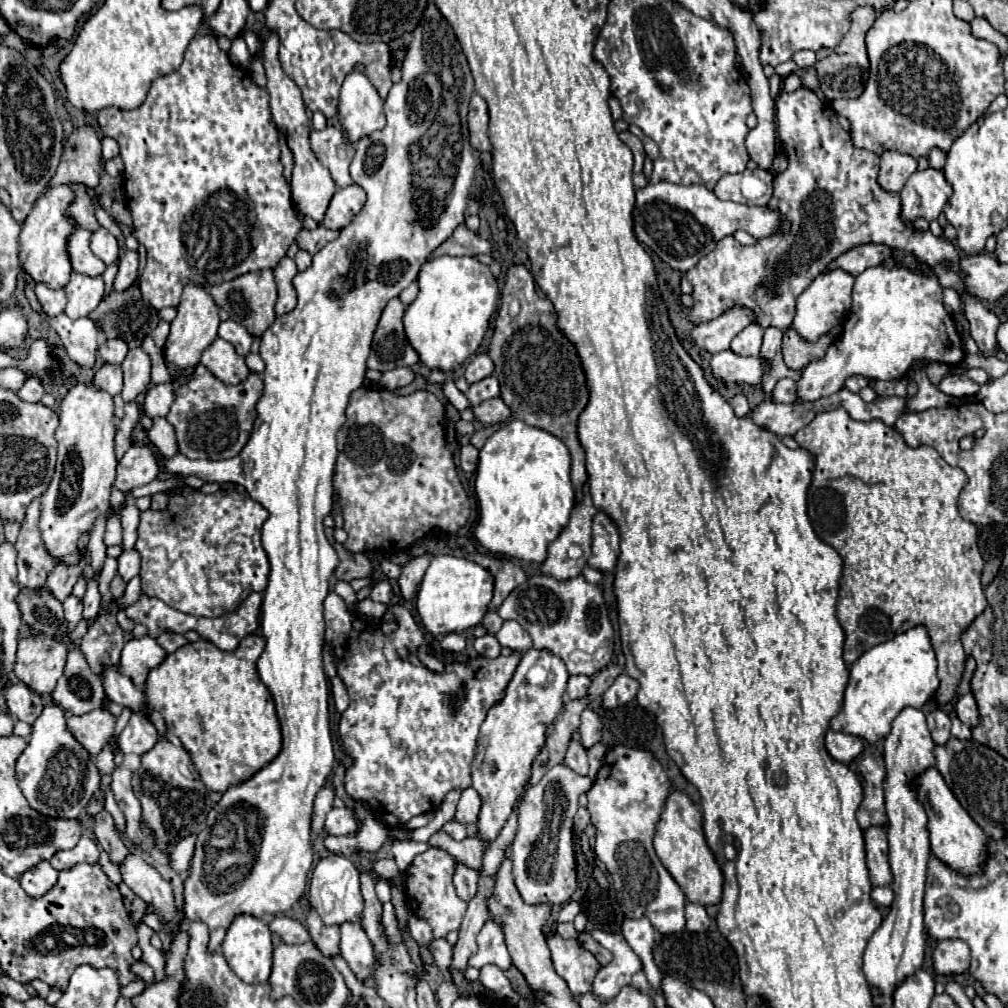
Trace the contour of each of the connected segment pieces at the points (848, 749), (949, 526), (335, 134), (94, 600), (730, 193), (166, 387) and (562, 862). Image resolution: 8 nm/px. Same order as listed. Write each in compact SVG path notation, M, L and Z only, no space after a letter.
M835 730L827 732L825 746L827 746L827 752L843 764L849 764L855 756L859 756L859 752L863 752L863 740L859 736L851 736Z
M845 408L819 412L813 422L801 428L793 438L815 456L807 502L813 530L823 542L831 544L845 562L841 598L837 602L837 618L845 630L845 664L851 666L867 648L887 642L913 626L925 626L939 662L937 674L941 686L935 698L941 704L953 700L965 662L961 634L987 606L981 586L984 560L977 546L977 526L963 520L957 510L967 474L961 468L945 464L935 448L911 448L891 426L885 426L881 420L857 422Z
M327 126L319 132L311 130L309 140L311 140L313 154L325 168L329 168L335 184L339 188L353 184L351 174L349 174L349 164L355 154L355 148L353 144L343 142L343 132L339 128Z
M97 572L91 582L87 584L87 592L85 592L85 598L83 598L83 618L93 618L97 616L99 612L99 606L101 606L101 594L99 594L99 576L101 572Z
M727 174L715 186L715 196L731 202L749 202L741 192L741 174Z
M189 374L181 376L181 378L173 378L165 384L159 384L155 386L153 390L147 392L147 398L145 398L145 418L141 420L141 426L143 428L149 428L151 426L151 418L153 416L167 416L169 412L169 406L173 402L173 390L177 384L181 384Z
M565 764L551 768L537 784L531 784L521 796L519 828L511 844L513 878L521 898L527 904L563 904L575 888L575 852L573 852L573 816L577 812L577 800L589 792L593 780L571 772Z

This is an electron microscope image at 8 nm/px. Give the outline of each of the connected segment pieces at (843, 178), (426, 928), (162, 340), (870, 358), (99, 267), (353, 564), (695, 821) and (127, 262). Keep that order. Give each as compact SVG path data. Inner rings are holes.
M799 88L795 92L781 92L775 100L775 120L777 120L777 136L783 142L785 156L789 160L787 170L775 174L773 196L767 202L767 208L779 210L781 220L789 224L787 232L777 232L757 240L753 246L739 244L733 236L725 236L719 240L713 252L703 256L695 268L691 268L685 276L693 284L693 308L689 312L689 320L693 324L703 324L721 316L727 308L735 308L735 304L747 304L747 308L755 308L755 324L761 328L783 328L787 330L795 318L795 302L799 294L821 274L827 270L831 260L837 260L843 252L861 246L861 244L887 244L891 248L911 252L919 260L931 264L943 264L943 260L959 260L959 248L947 238L933 236L931 230L915 232L911 224L903 224L899 216L899 194L887 192L879 186L879 156L875 152L859 150L851 144L851 136L839 124L837 114L825 106L815 92L807 88Z
M411 916L409 918L409 930L411 930L411 936L413 940L419 944L419 946L427 946L431 944L433 940L433 932L431 932L431 926L419 918L419 916Z
M160 319L158 326L153 330L152 336L156 345L163 350L170 331L170 324Z
M881 264L867 268L855 278L853 306L843 322L843 332L821 360L813 360L801 370L801 378L795 384L795 404L815 402L839 392L849 376L861 374L871 380L897 380L915 364L941 362L955 366L963 358L963 338L957 334L955 322L951 326L939 280L927 276L927 272L911 272L903 264Z
M77 228L77 232L71 234L69 248L67 248L69 256L71 256L71 264L73 264L73 270L79 274L101 276L105 270L105 264L91 252L89 236L91 236L91 232L83 230L83 228Z
M325 528L325 534L327 534L327 540L337 550L337 556L339 556L339 570L335 568L335 578L337 580L351 582L355 578L369 578L373 574L371 562L369 562L369 558L365 554L347 552L339 542L335 542L335 538L331 534L331 528Z
M671 790L663 812L659 816L659 824L655 828L655 852L663 866L671 872L673 880L683 888L683 894L689 902L707 906L707 904L719 904L721 900L721 886L723 886L723 874L721 868L715 862L715 856L711 854L705 836L703 836L703 818L699 808L691 802L691 798L685 792Z
M127 250L125 258L119 264L119 272L115 276L115 290L127 290L135 278L137 278L137 268L139 268L139 252Z

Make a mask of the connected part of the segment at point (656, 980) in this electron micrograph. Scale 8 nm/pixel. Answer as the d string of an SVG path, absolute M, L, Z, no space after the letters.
M647 918L623 922L623 936L625 936L627 944L641 958L649 984L657 992L661 992L661 972L655 968L655 962L653 962L653 934L655 934L655 930Z

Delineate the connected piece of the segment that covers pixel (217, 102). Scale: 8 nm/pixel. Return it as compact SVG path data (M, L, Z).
M197 34L187 50L185 50L185 58L183 64L179 66L179 70L167 74L167 76L159 76L157 80L151 82L151 88L147 92L147 100L135 108L135 110L119 110L119 108L103 108L99 110L99 128L103 132L103 136L109 136L113 140L117 140L117 144L121 146L121 158L125 164L125 194L127 194L127 208L131 212L133 224L135 224L135 232L133 236L145 246L147 250L147 262L145 262L145 270L141 272L141 280L139 280L139 288L145 300L151 302L151 306L155 310L161 310L165 306L179 306L179 296L185 284L197 284L197 286L209 286L209 284L221 284L225 280L233 280L245 272L253 272L253 270L263 270L263 268L275 268L275 264L279 264L279 260L287 254L289 246L295 242L299 230L301 230L301 222L297 220L295 212L293 212L293 202L291 202L291 190L283 178L283 164L281 164L281 134L277 130L277 126L273 124L271 112L269 112L269 94L265 88L257 86L249 72L243 68L237 68L231 64L227 52L223 52L217 46L217 40L209 34Z

